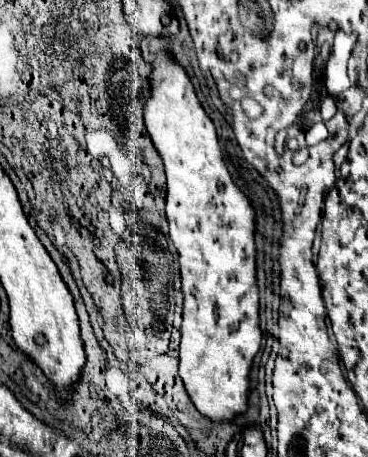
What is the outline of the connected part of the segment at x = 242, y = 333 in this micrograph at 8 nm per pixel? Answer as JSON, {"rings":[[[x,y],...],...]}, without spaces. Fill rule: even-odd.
{"rings":[[[166,54],[158,56],[156,62],[152,64],[152,96],[148,100],[144,100],[144,118],[146,118],[146,128],[148,134],[154,142],[154,148],[158,150],[162,162],[164,162],[164,170],[166,170],[166,182],[168,182],[168,190],[166,190],[166,220],[168,220],[168,230],[170,230],[170,240],[176,246],[178,252],[178,260],[180,260],[180,276],[182,276],[182,324],[181,324],[181,341],[180,341],[180,378],[184,380],[186,392],[190,394],[194,406],[210,420],[214,422],[222,422],[222,420],[230,420],[236,414],[246,410],[246,392],[248,392],[248,372],[250,372],[250,364],[260,348],[260,340],[262,340],[262,332],[260,332],[260,320],[258,320],[258,286],[256,286],[256,246],[254,246],[254,210],[250,206],[250,200],[238,192],[238,188],[232,184],[226,164],[222,162],[222,150],[218,146],[218,136],[216,136],[216,128],[212,124],[212,120],[208,118],[208,114],[204,112],[202,104],[198,102],[192,82],[188,78],[188,74],[182,70],[182,66],[178,66],[174,60],[170,60]]]}

